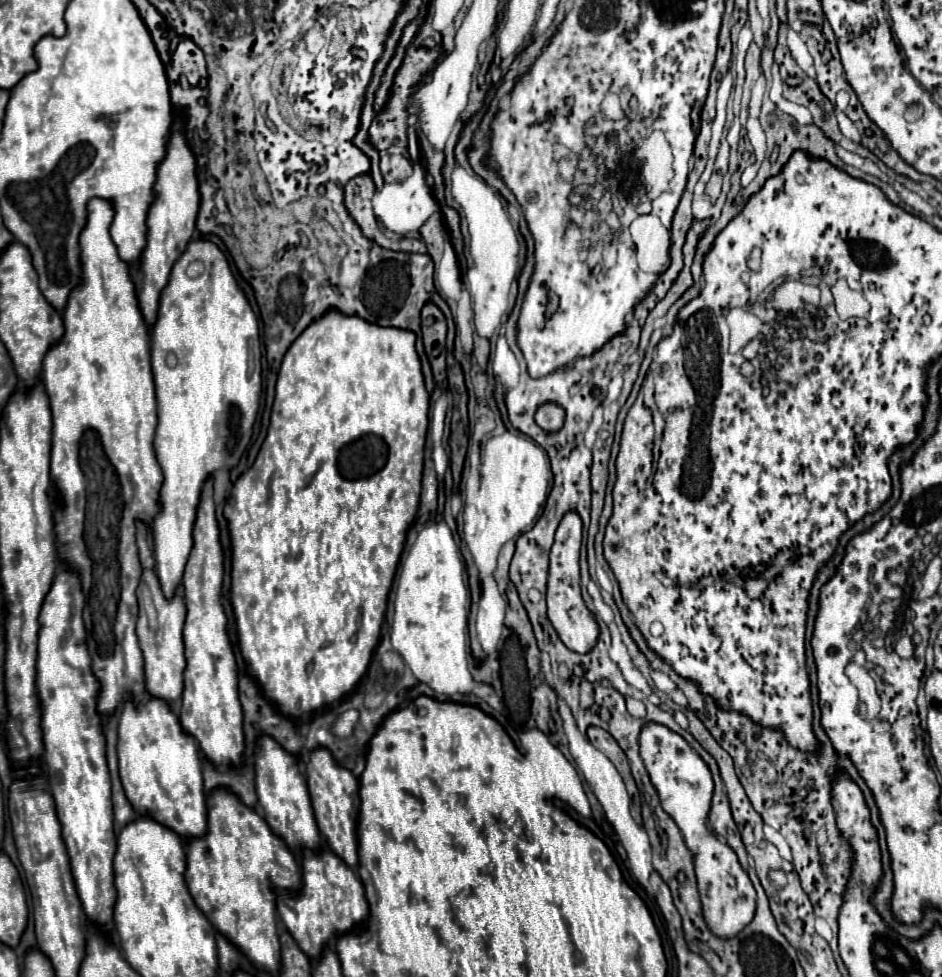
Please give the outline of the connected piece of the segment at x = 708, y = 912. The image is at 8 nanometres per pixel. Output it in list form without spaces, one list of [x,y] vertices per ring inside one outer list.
[[[645,725],[639,735],[639,747],[651,783],[659,793],[661,807],[673,817],[677,827],[683,831],[683,837],[693,853],[705,923],[713,935],[721,939],[731,939],[745,925],[749,925],[755,915],[755,889],[749,875],[741,869],[733,849],[721,843],[707,829],[707,813],[713,797],[711,771],[705,761],[689,749],[685,739],[675,731],[667,729],[665,725]]]

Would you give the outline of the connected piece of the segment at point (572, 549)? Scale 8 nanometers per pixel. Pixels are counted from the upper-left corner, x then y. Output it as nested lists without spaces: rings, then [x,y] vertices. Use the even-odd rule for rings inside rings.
[[[567,513],[557,527],[555,543],[549,555],[549,579],[547,579],[547,615],[553,623],[559,639],[577,653],[587,653],[599,635],[595,617],[589,613],[581,599],[579,589],[579,547],[581,547],[581,519],[577,513]]]

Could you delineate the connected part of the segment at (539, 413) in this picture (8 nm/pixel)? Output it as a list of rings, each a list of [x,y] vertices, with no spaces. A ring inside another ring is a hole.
[[[543,403],[535,411],[535,423],[545,431],[557,431],[559,427],[563,427],[563,421],[565,421],[565,411],[555,403]]]

